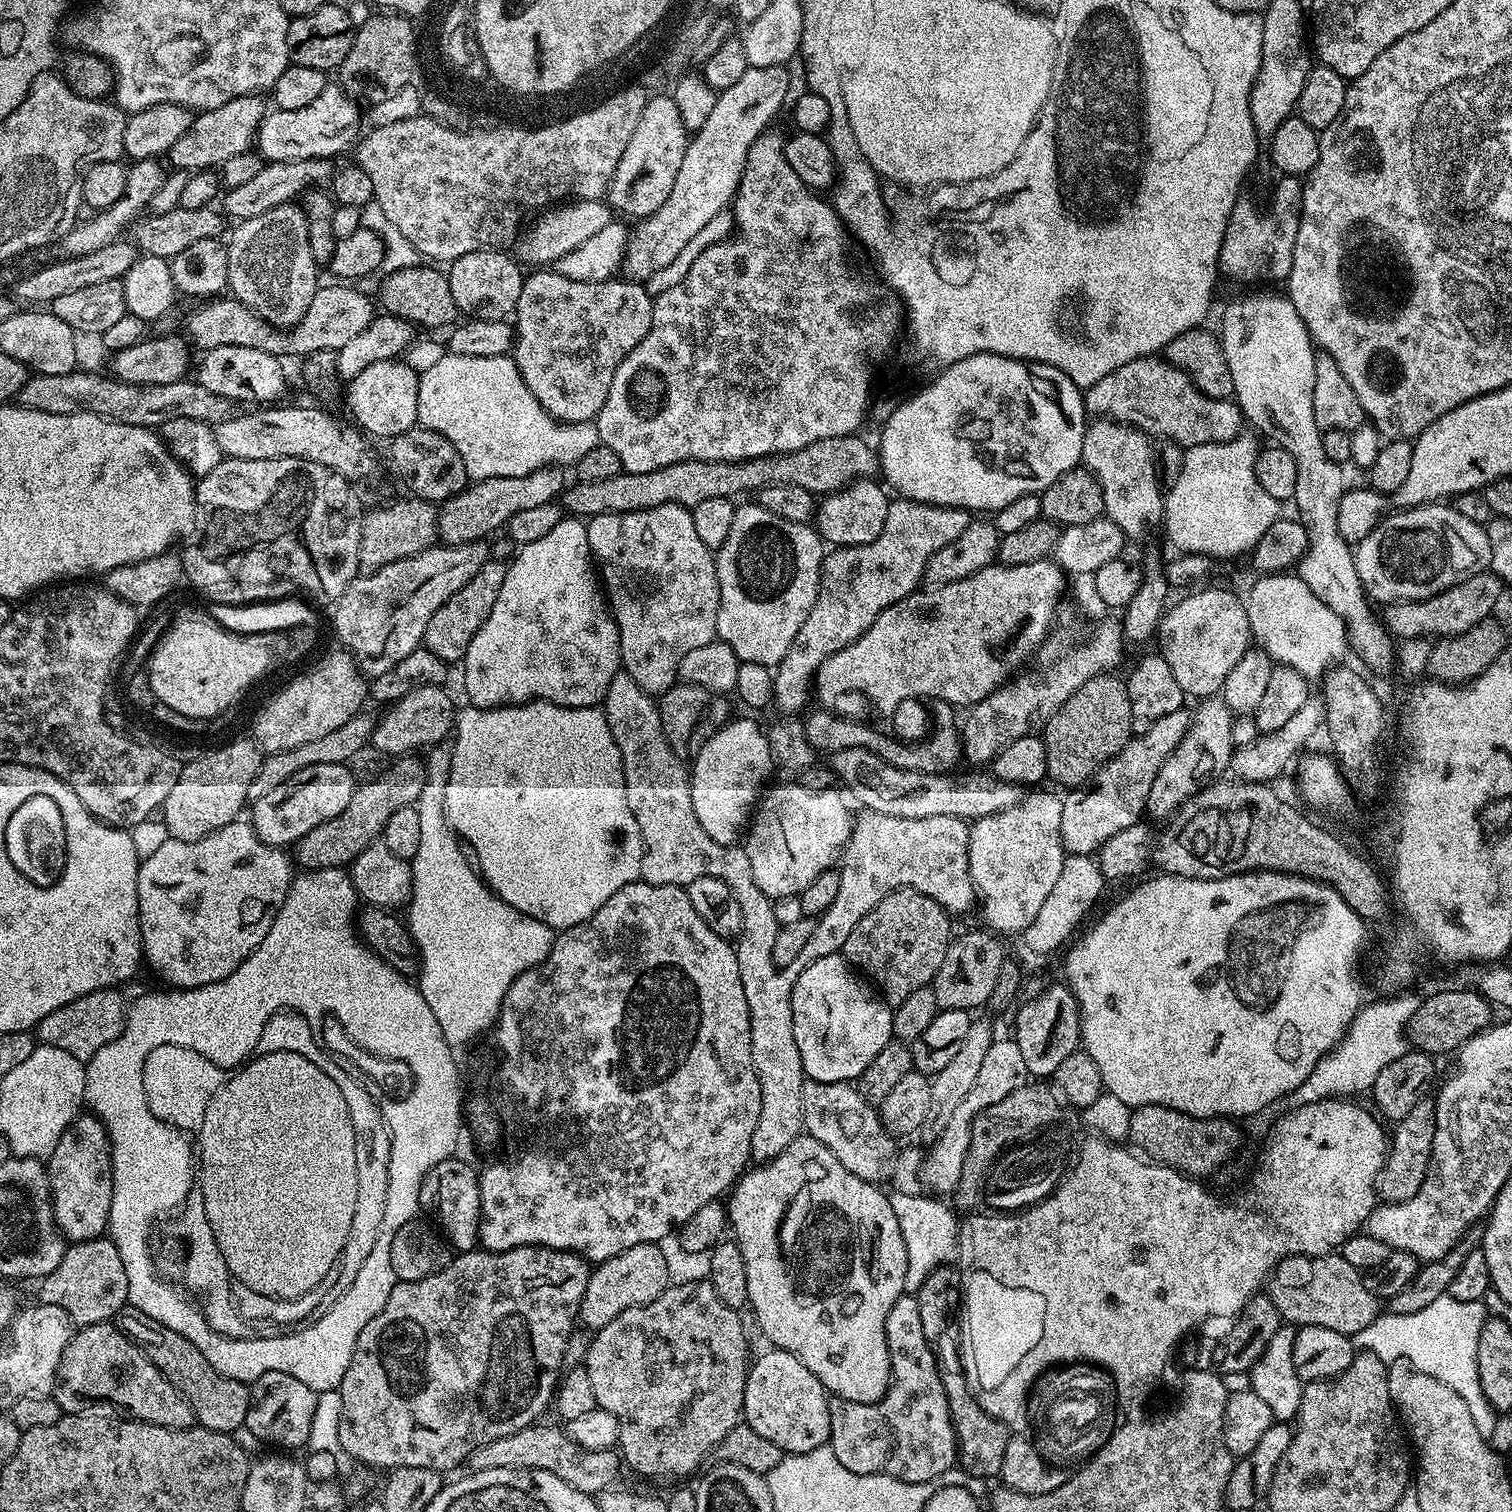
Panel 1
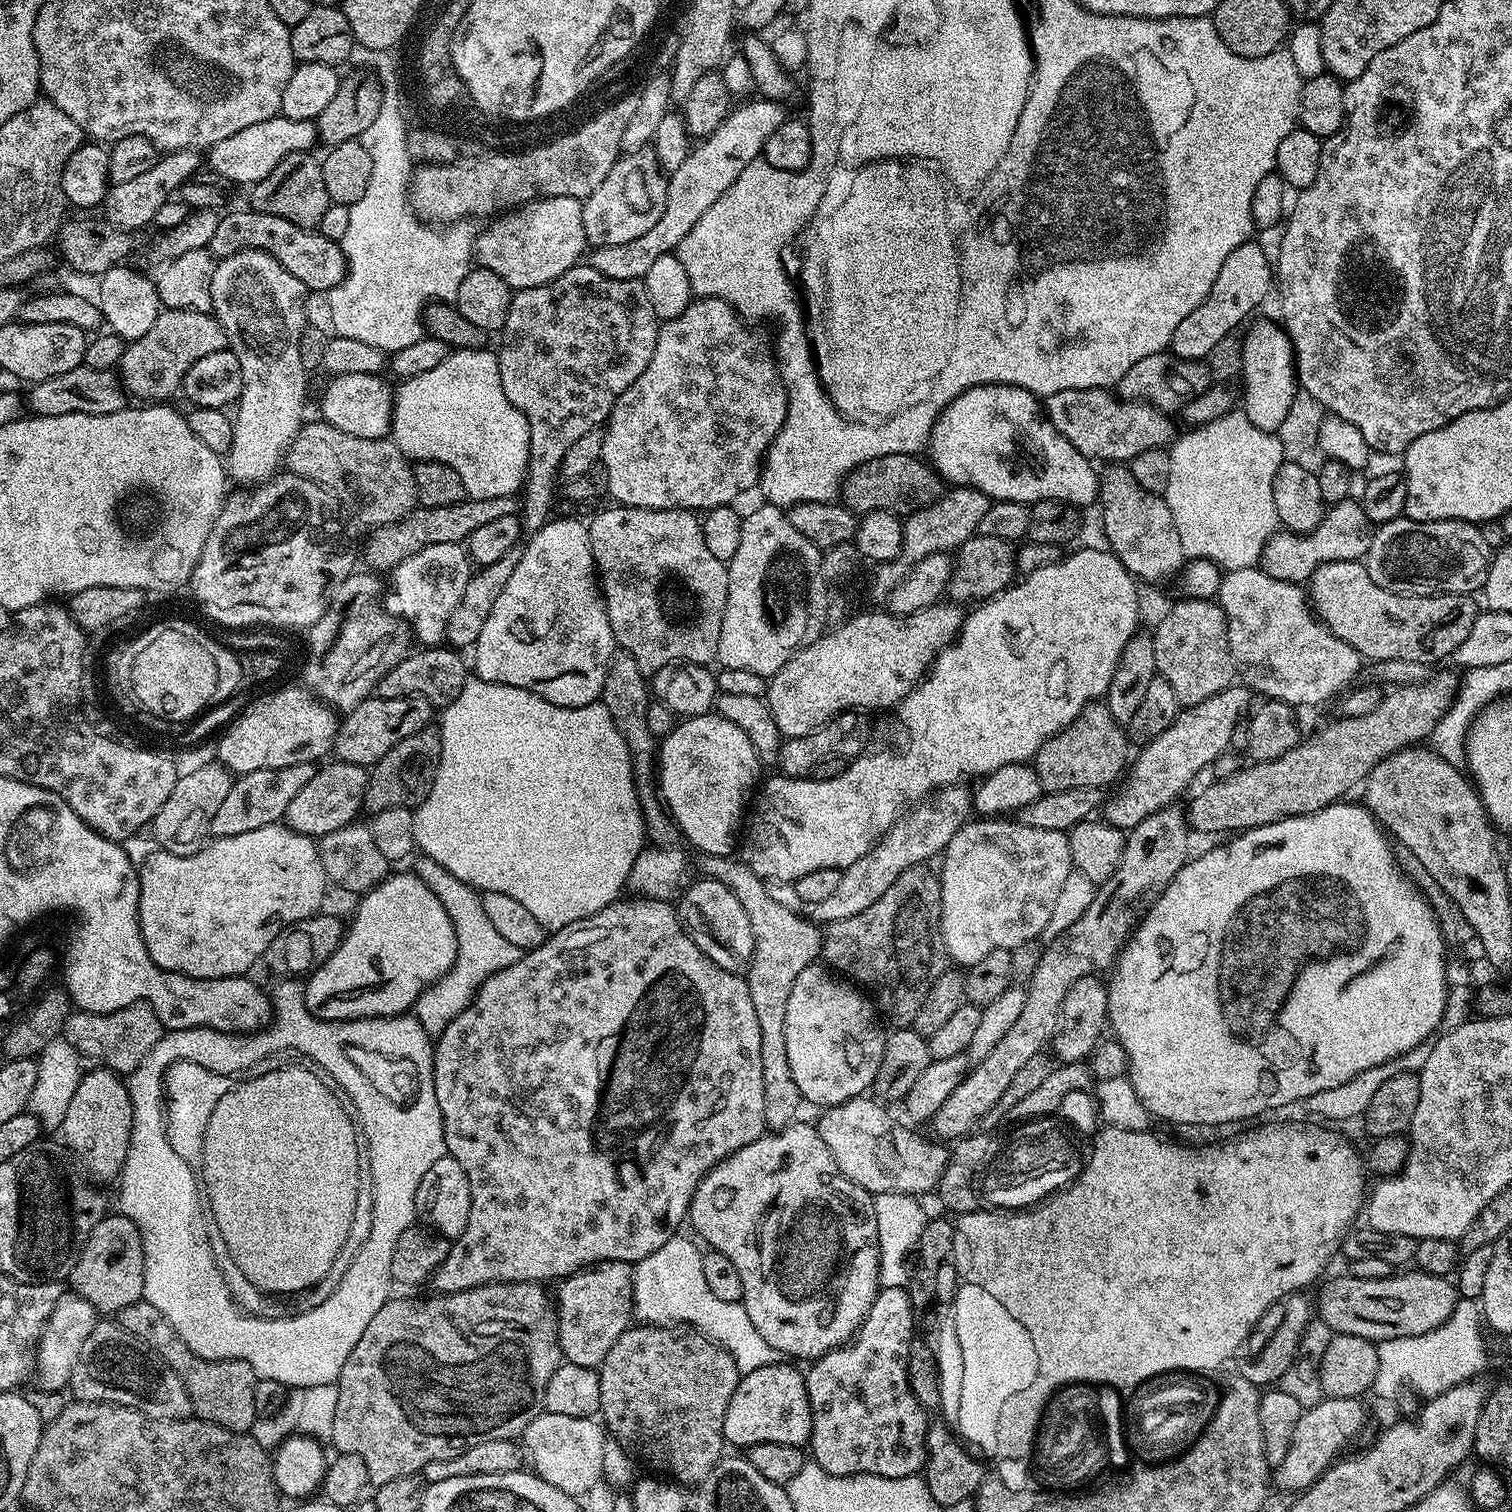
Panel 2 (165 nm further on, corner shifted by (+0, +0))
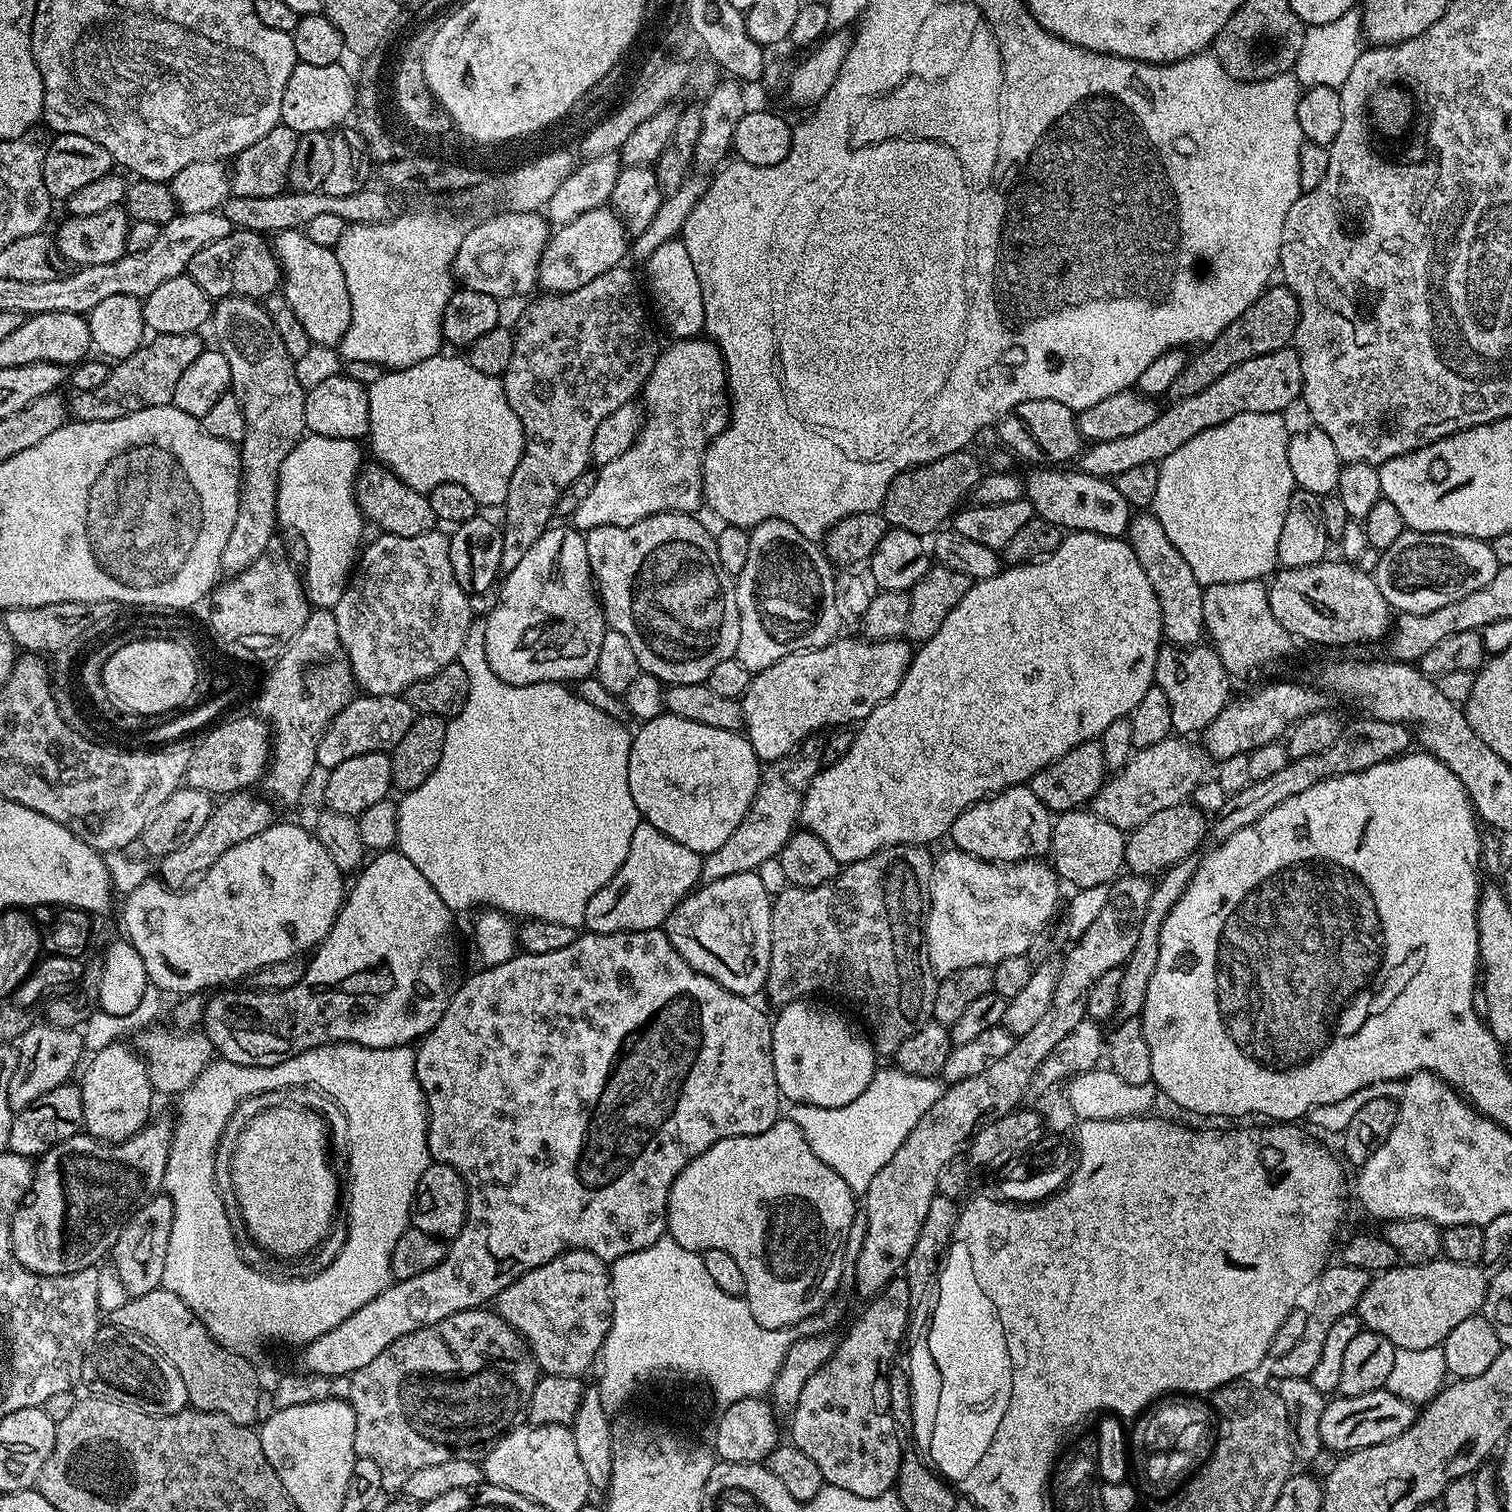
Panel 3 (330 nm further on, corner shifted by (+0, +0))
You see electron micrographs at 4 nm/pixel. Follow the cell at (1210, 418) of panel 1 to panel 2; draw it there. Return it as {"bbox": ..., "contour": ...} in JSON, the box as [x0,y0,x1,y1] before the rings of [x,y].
{"bbox":[1046,388,1177,462],"contour":[[[1103,388],[1058,390],[1058,394],[1050,394],[1046,398],[1046,415],[1062,434],[1062,438],[1066,438],[1066,442],[1070,442],[1074,450],[1078,450],[1093,462],[1130,462],[1135,456],[1142,454],[1142,450],[1171,445],[1172,435],[1173,440],[1177,435],[1176,428],[1172,425],[1173,417],[1169,413],[1159,412],[1153,404],[1144,404],[1141,400],[1121,400],[1119,395]]]}

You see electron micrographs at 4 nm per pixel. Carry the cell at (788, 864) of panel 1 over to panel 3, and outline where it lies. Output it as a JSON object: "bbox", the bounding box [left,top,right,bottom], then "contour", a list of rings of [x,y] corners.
{"bbox":[799,531,1163,866],"contour":[[[1069,531],[1058,550],[1054,550],[1050,556],[1031,564],[1005,567],[994,578],[977,580],[969,587],[962,602],[958,602],[958,606],[946,614],[942,626],[938,626],[938,634],[915,649],[912,664],[902,678],[902,686],[898,686],[892,697],[885,704],[879,704],[855,729],[856,737],[850,750],[846,750],[846,758],[820,769],[808,788],[799,823],[826,842],[826,850],[830,850],[830,854],[834,854],[842,866],[858,862],[879,848],[889,848],[895,844],[928,846],[931,840],[939,836],[947,837],[958,814],[962,814],[971,804],[977,804],[1003,788],[1028,784],[1036,772],[1043,772],[1048,765],[1062,758],[1062,754],[1074,750],[1074,746],[1100,737],[1110,722],[1131,717],[1146,690],[1154,687],[1156,663],[1163,640],[1162,610],[1158,606],[1154,586],[1150,586],[1150,578],[1146,578],[1146,570],[1142,570],[1142,562],[1138,562],[1127,539]]]}

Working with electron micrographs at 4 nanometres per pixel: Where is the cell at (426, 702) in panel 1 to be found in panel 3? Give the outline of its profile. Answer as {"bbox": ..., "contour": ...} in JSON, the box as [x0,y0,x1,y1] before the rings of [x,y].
{"bbox":[316,695,417,770],"contour":[[[357,695],[330,722],[326,734],[322,734],[322,742],[318,742],[316,763],[321,769],[331,770],[342,766],[346,758],[358,758],[358,754],[388,752],[398,742],[402,742],[402,734],[410,730],[417,715],[403,695]]]}

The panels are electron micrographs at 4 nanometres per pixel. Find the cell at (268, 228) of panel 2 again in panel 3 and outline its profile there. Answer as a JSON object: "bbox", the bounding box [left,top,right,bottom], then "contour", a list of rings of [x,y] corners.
{"bbox":[186,230,281,301],"contour":[[[234,230],[218,242],[210,242],[194,258],[190,258],[186,274],[206,290],[213,301],[225,296],[247,296],[249,298],[267,298],[277,291],[281,283],[280,261],[272,253],[272,245],[259,232]]]}

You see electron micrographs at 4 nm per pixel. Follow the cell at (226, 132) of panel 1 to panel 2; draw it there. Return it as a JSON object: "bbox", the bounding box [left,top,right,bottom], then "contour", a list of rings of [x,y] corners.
{"bbox":[102,150,202,233],"contour":[[[185,150],[182,152],[167,152],[161,155],[150,166],[150,170],[142,170],[138,178],[130,178],[130,182],[112,184],[104,196],[102,205],[103,219],[115,228],[121,228],[124,232],[137,233],[138,228],[149,227],[152,224],[154,214],[162,207],[173,194],[179,193],[183,184],[189,183],[196,172],[196,167],[202,164],[202,156],[199,151]]]}

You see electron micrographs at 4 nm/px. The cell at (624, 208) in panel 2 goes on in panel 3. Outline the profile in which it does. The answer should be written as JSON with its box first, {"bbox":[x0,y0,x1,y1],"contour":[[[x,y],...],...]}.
{"bbox":[539,207,630,294],"contour":[[[611,207],[586,210],[574,222],[557,227],[549,235],[540,263],[539,287],[548,294],[578,290],[586,282],[594,282],[598,274],[617,267],[630,252],[630,233]]]}

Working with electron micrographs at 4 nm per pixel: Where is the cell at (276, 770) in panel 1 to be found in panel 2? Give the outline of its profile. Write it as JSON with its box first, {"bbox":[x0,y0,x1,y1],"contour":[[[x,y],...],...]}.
{"bbox":[209,763,317,837],"contour":[[[315,763],[299,764],[278,769],[254,770],[233,779],[230,794],[226,794],[221,808],[210,821],[209,837],[247,834],[250,830],[260,829],[261,826],[281,823],[286,814],[286,806],[290,806],[292,799],[302,791],[306,782],[310,782],[310,778],[314,778],[317,770]]]}

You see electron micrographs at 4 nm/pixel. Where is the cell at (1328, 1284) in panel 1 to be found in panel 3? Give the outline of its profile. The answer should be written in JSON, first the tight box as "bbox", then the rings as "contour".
{"bbox":[1355,1258,1489,1350],"contour":[[[1437,1258],[1422,1266],[1404,1264],[1393,1266],[1387,1271],[1373,1275],[1368,1281],[1362,1298],[1356,1304],[1355,1315],[1367,1331],[1382,1334],[1395,1348],[1402,1350],[1430,1350],[1443,1345],[1454,1326],[1461,1325],[1466,1318],[1477,1315],[1484,1307],[1488,1293],[1489,1277],[1484,1276],[1485,1269],[1480,1264],[1463,1264]]]}

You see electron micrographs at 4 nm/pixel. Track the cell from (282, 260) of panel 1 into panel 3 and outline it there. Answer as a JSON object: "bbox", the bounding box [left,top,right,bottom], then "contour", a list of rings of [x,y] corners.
{"bbox":[210,296,306,578],"contour":[[[225,296],[215,301],[210,328],[216,331],[218,350],[230,362],[230,392],[238,398],[246,418],[244,438],[238,445],[241,470],[238,518],[234,518],[234,530],[230,530],[220,563],[221,573],[231,578],[269,551],[272,531],[277,531],[276,491],[280,485],[280,467],[286,462],[286,454],[306,435],[306,390],[295,377],[292,356],[263,303],[247,296]]]}

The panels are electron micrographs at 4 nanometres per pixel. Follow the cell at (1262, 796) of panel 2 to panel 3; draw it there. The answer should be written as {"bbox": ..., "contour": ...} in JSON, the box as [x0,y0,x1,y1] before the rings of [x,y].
{"bbox":[1124,802,1210,877],"contour":[[[1192,802],[1170,806],[1151,818],[1146,818],[1142,826],[1133,828],[1124,846],[1124,862],[1129,873],[1138,876],[1155,877],[1163,874],[1175,864],[1182,863],[1189,856],[1197,855],[1200,843],[1210,832],[1210,824],[1205,813]]]}

